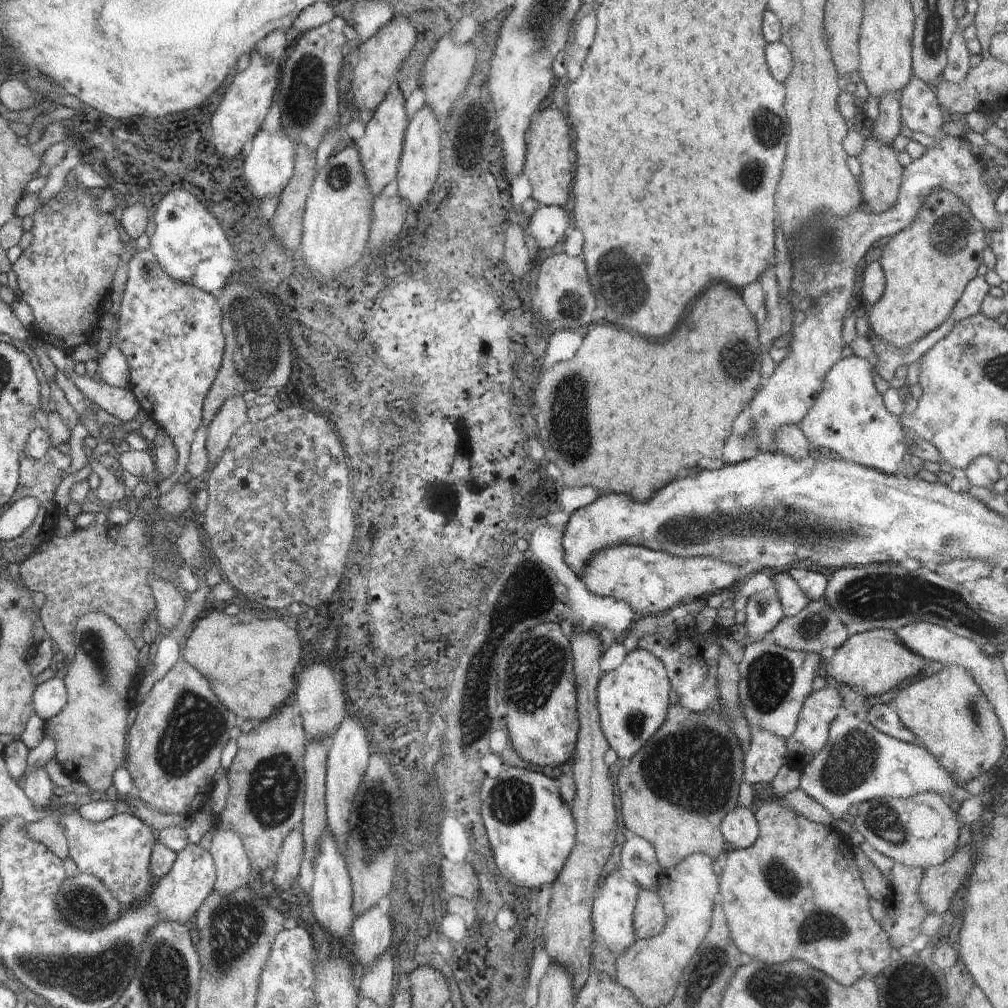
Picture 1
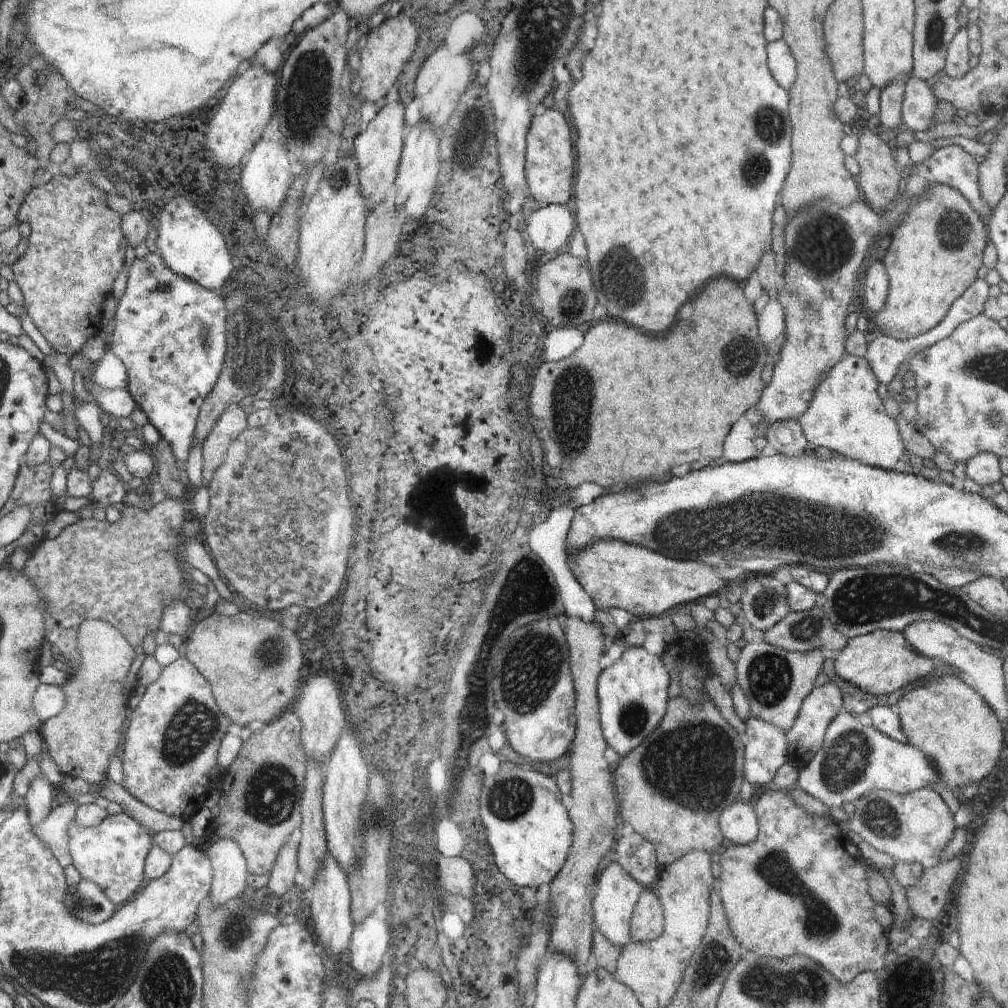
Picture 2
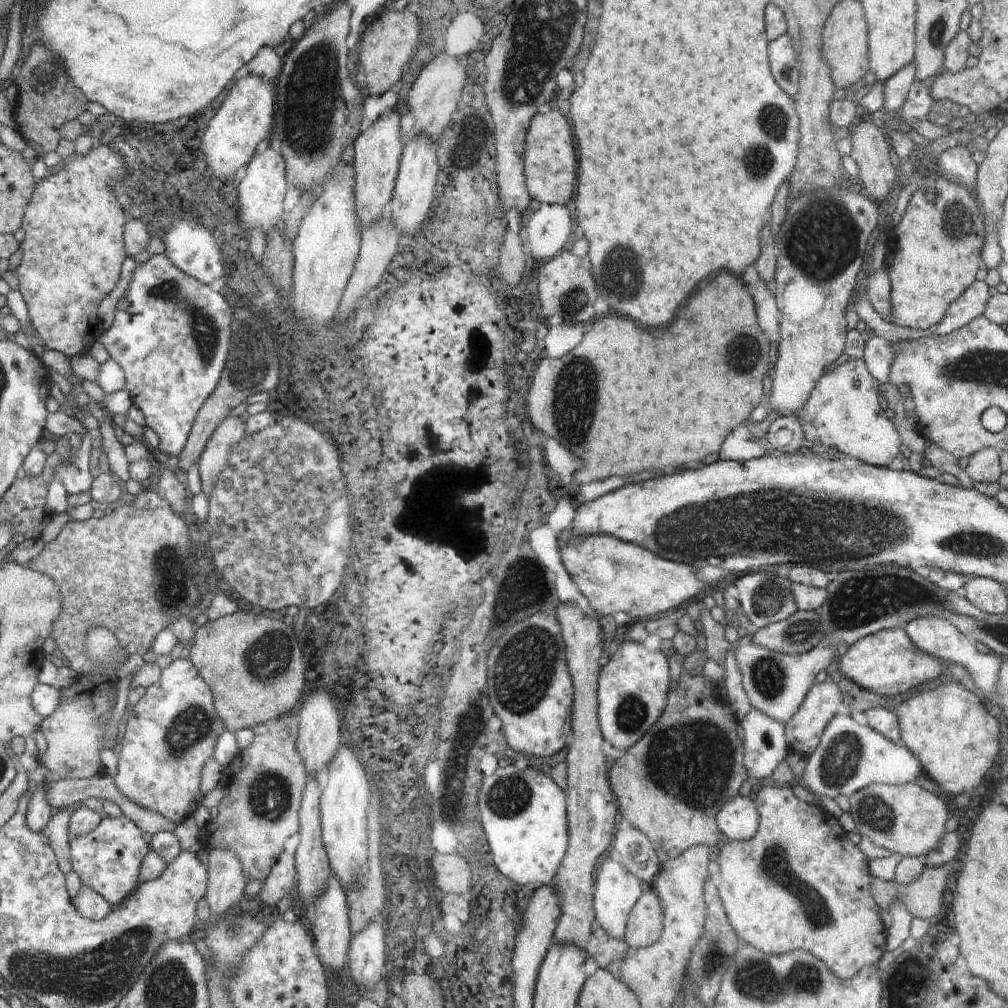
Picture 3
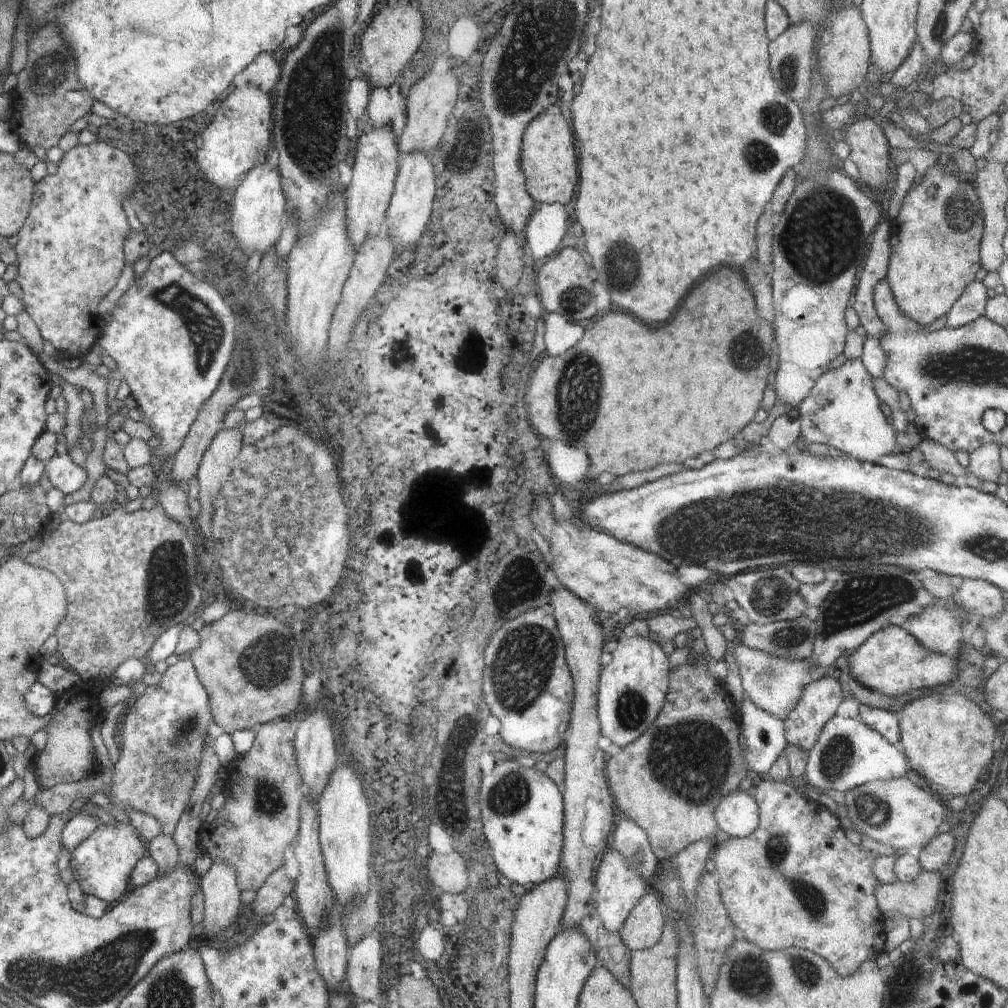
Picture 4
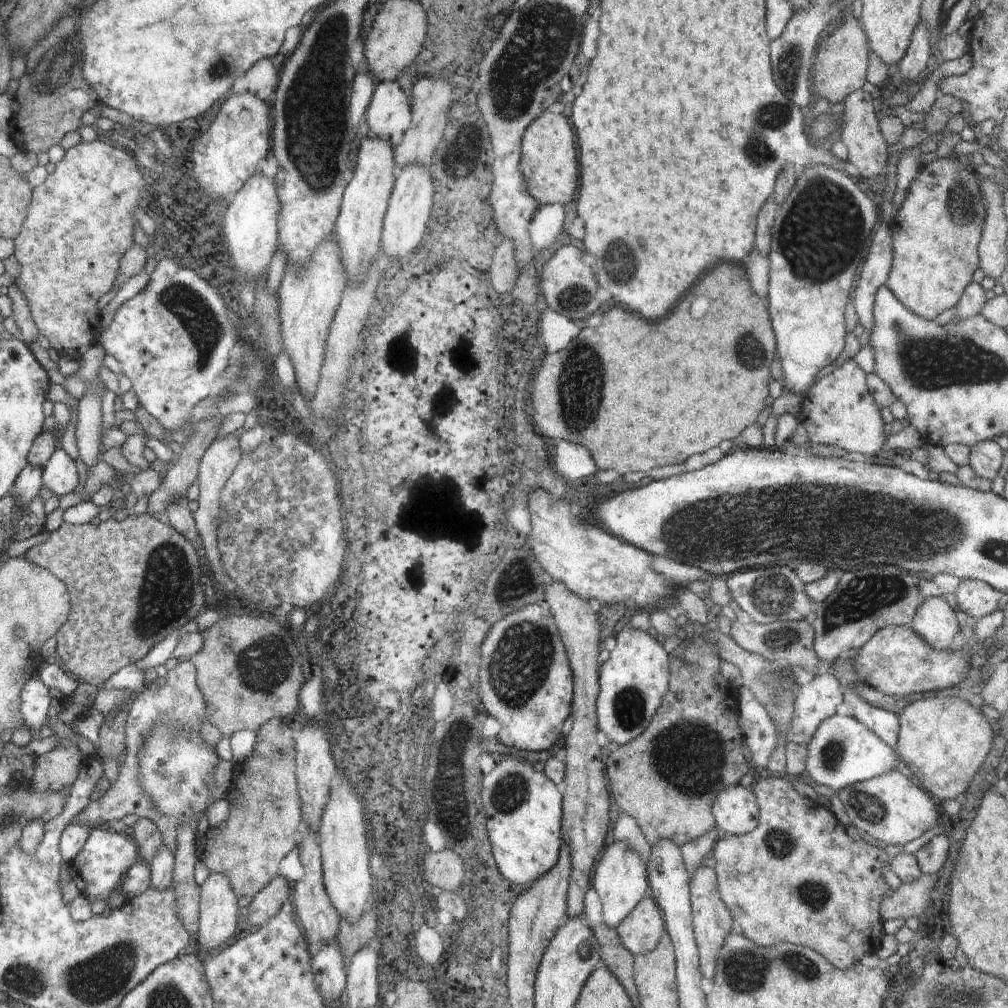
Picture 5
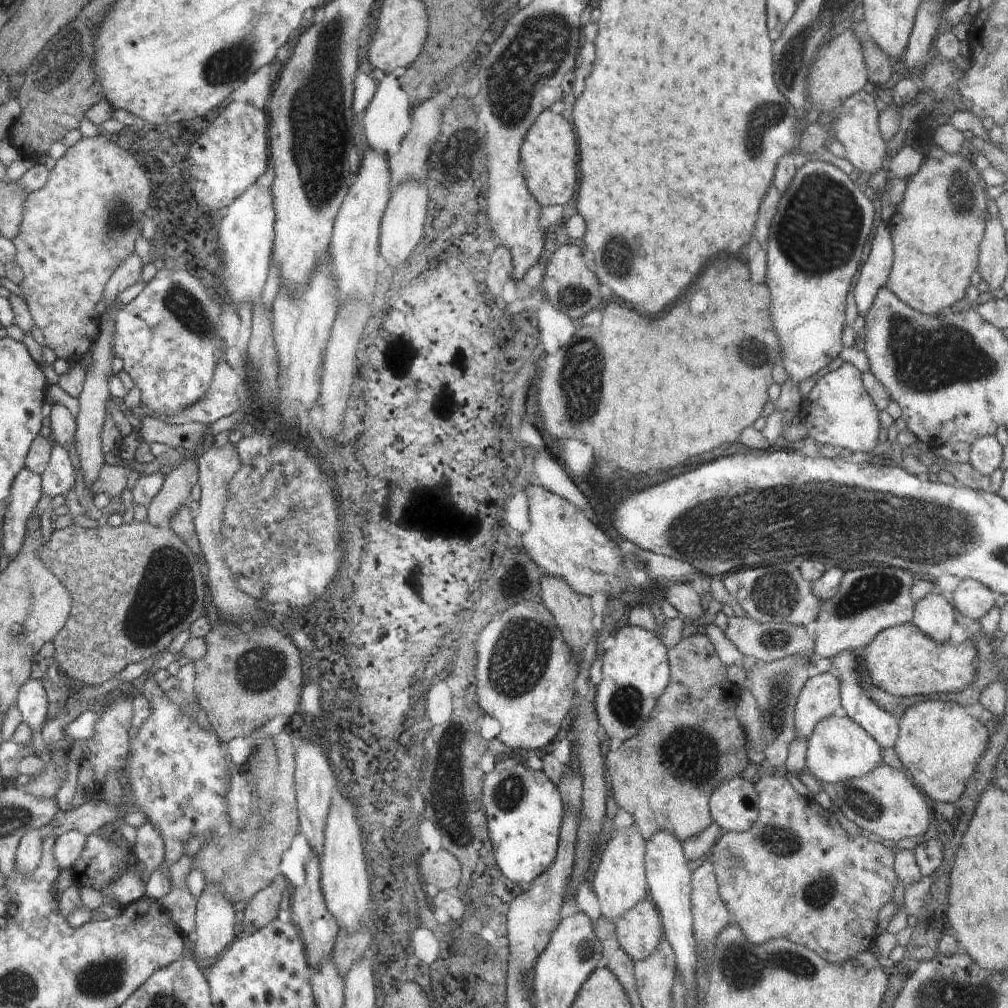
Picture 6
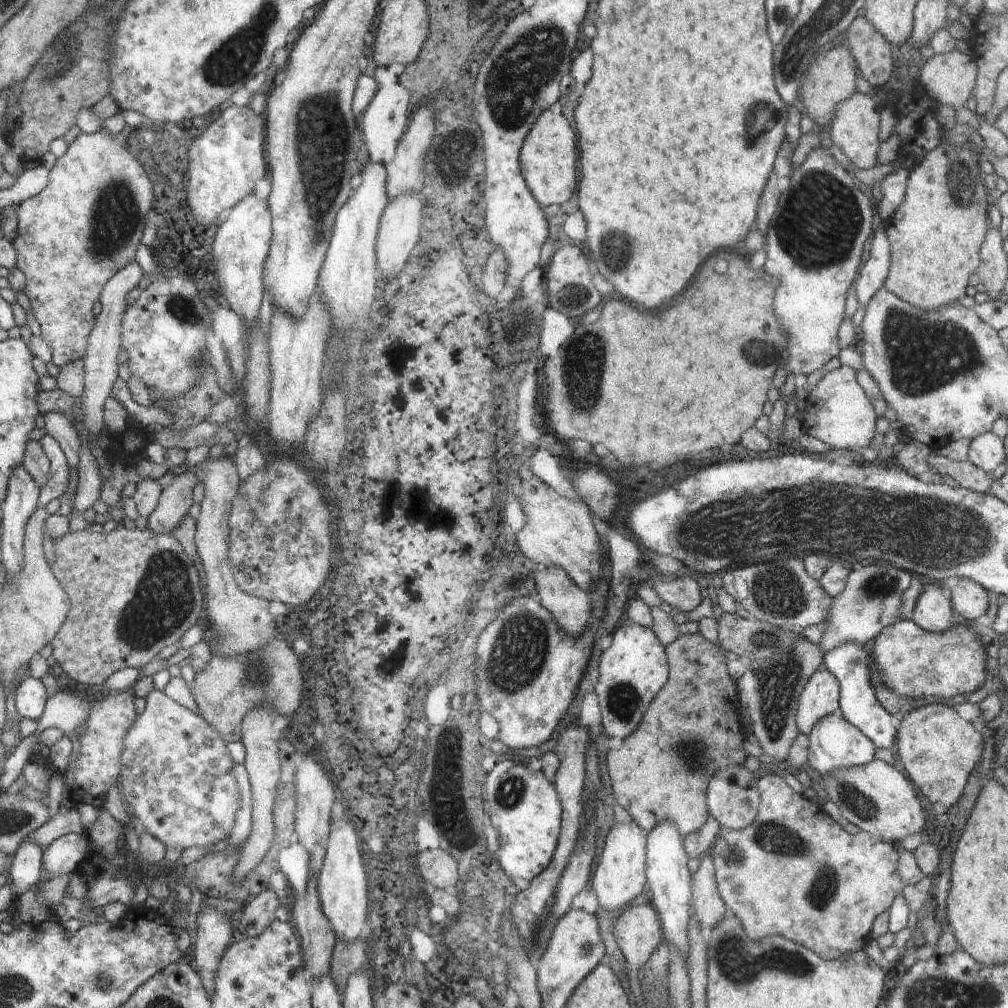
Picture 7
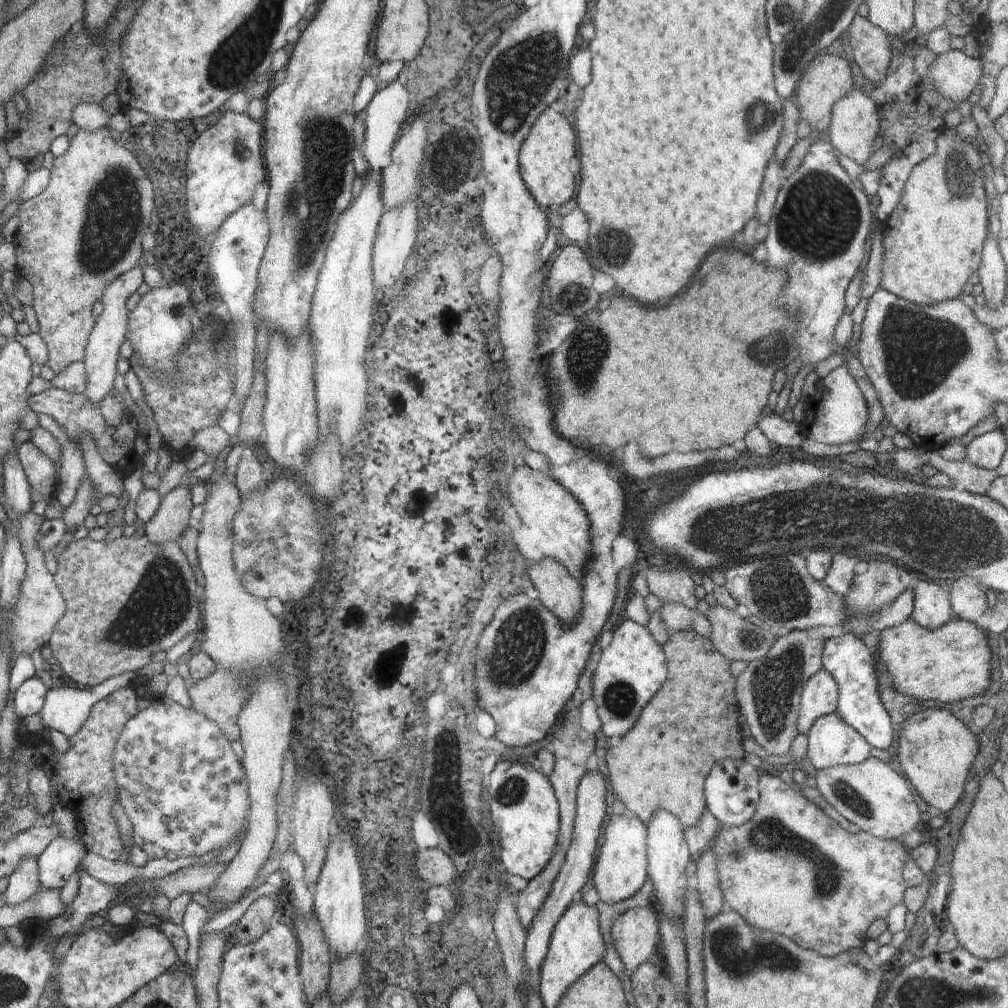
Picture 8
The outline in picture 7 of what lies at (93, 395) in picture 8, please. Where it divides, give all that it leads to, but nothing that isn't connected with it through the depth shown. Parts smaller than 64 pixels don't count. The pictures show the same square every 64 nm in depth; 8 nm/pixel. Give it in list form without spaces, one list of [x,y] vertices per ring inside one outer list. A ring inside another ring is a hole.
[[[136,261],[132,262],[132,264],[126,264],[122,270],[116,272],[104,285],[99,296],[102,310],[96,316],[96,322],[90,336],[88,336],[87,353],[83,358],[85,368],[84,391],[79,398],[82,406],[82,416],[84,416],[82,424],[88,436],[92,436],[92,434],[98,435],[105,430],[104,404],[108,397],[112,395],[112,386],[116,378],[118,378],[116,360],[118,352],[121,350],[122,318],[124,318],[124,312],[128,310],[126,296],[134,288],[138,288],[142,275],[142,268]]]

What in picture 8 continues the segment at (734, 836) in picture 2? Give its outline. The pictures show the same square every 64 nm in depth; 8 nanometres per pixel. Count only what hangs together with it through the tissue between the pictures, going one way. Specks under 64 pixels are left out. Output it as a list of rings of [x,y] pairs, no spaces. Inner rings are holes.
[[[724,758],[718,764],[712,764],[705,780],[706,806],[723,826],[742,826],[756,814],[757,804],[760,802],[758,785],[758,770],[752,764],[746,762],[744,758],[740,760]]]

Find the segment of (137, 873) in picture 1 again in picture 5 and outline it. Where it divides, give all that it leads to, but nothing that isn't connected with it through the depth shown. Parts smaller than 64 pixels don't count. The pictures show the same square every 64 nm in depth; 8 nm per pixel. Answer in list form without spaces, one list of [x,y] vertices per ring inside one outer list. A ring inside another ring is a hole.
[[[108,827],[94,828],[89,832],[88,840],[84,843],[80,854],[68,863],[74,886],[86,900],[108,898],[114,890],[120,890],[122,878],[126,876],[126,872],[136,861],[140,860],[138,854],[134,837],[118,833]]]

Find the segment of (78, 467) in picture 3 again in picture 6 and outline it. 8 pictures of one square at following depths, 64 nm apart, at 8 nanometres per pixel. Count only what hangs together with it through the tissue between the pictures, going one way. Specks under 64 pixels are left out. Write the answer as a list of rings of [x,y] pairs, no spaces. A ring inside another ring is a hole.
[[[52,436],[47,439],[52,444],[52,448],[50,448],[50,460],[46,472],[41,476],[41,496],[54,498],[60,494],[66,495],[74,486],[76,478],[68,452],[58,445]]]

